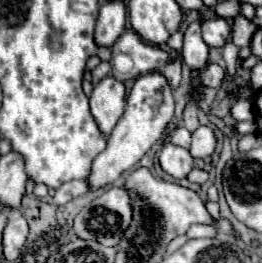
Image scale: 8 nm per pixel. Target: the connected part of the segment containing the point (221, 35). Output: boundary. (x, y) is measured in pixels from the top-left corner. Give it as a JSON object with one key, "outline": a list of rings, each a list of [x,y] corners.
{"outline":[[[215,16],[215,18],[203,20],[203,22],[201,22],[201,30],[203,30],[203,40],[205,40],[211,48],[221,48],[221,46],[225,46],[225,42],[229,40],[231,26],[229,26],[229,22],[227,22],[225,18]]]}

